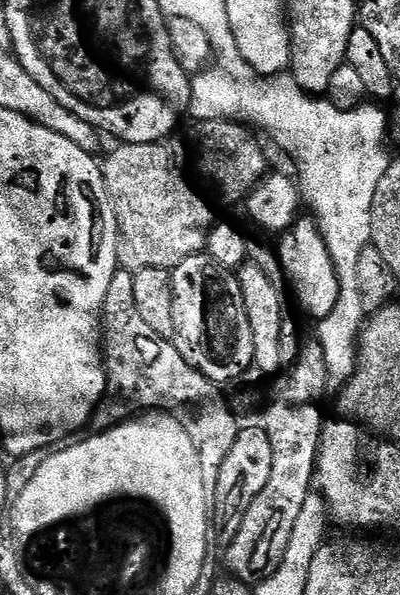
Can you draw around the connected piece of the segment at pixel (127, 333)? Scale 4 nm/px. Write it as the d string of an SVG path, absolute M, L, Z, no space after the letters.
M118 270L115 278L111 278L111 286L103 298L101 330L105 395L93 412L92 431L105 432L138 414L135 420L139 424L145 424L145 420L173 420L173 424L185 432L185 440L189 440L189 448L193 448L193 456L197 456L203 492L204 480L219 478L219 470L231 446L235 446L239 431L238 417L219 391L218 385L192 368L183 354L179 354L172 339L155 334L155 330L143 322L135 306L135 284L131 272Z

